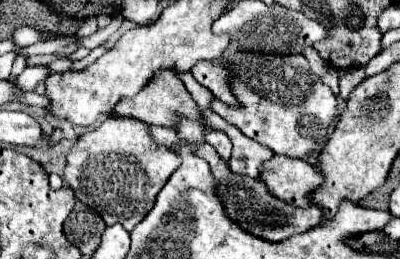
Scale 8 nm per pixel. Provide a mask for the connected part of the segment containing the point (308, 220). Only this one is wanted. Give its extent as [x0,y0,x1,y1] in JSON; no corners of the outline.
[194,142,322,242]

